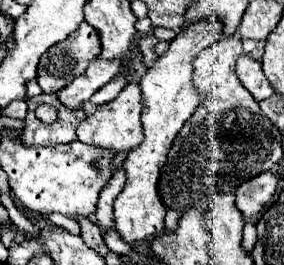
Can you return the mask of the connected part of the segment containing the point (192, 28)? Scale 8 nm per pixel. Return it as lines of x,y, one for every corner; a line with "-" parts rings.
214,18
192,20
170,42
170,48
162,56
158,56
154,66
140,80
140,88
144,94
144,112
142,112
144,142
136,146
136,150
132,150
124,160
124,170
128,178
124,190
114,200
114,224
126,244
146,240
148,236
156,236
164,230
166,206
164,202
160,202
160,192
156,190
156,182
160,180
160,166
166,160
178,130
200,106
200,90
192,86
192,62
204,48
212,46
222,36
224,36
222,22

